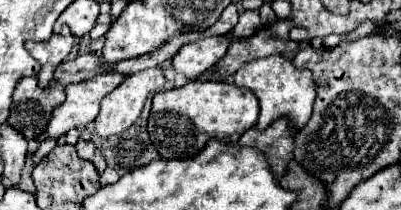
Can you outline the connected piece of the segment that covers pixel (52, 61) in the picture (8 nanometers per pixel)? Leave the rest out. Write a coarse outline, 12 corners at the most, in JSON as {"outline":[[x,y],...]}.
{"outline":[[62,28],[46,42],[26,42],[42,64],[38,84],[46,88],[56,66],[70,56],[74,38]]}

